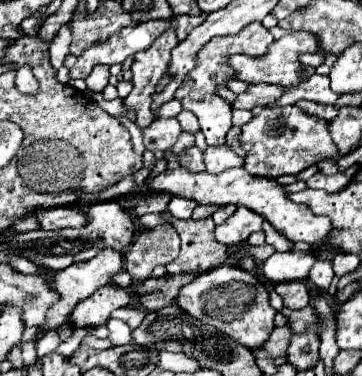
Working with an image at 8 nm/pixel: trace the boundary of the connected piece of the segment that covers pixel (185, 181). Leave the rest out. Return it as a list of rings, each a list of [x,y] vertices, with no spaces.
[[[180,167],[174,171],[164,171],[156,177],[150,179],[148,183],[148,191],[154,193],[168,193],[168,195],[176,195],[176,197],[184,197],[184,199],[194,199],[200,205],[244,205],[250,211],[262,215],[264,219],[268,219],[276,231],[280,231],[284,237],[288,237],[290,241],[304,241],[304,243],[318,243],[324,241],[330,231],[332,231],[332,223],[328,217],[316,217],[308,205],[302,203],[292,203],[282,185],[278,185],[274,179],[268,177],[252,177],[244,167],[234,167],[234,169],[226,169],[220,175],[210,175],[206,171],[202,173],[190,173],[188,169]]]

